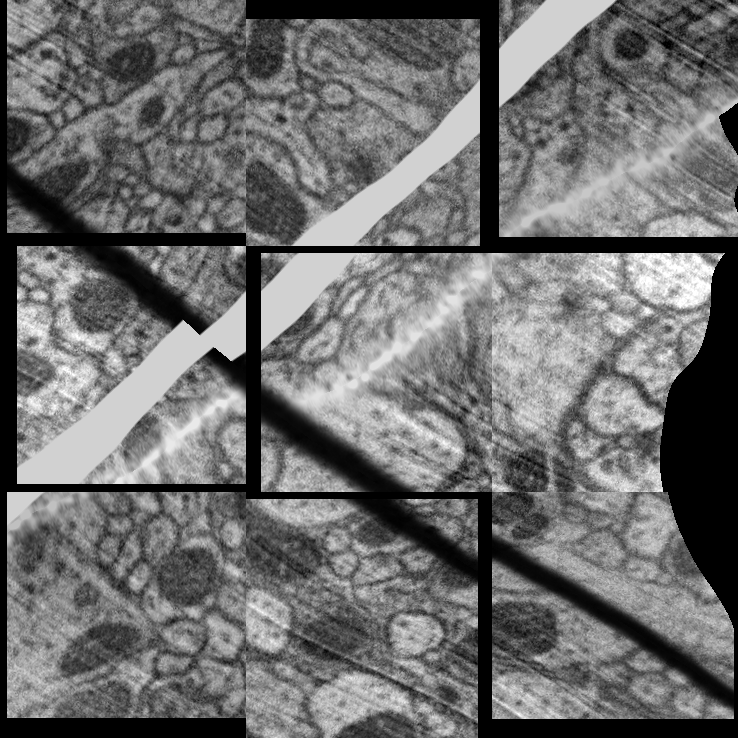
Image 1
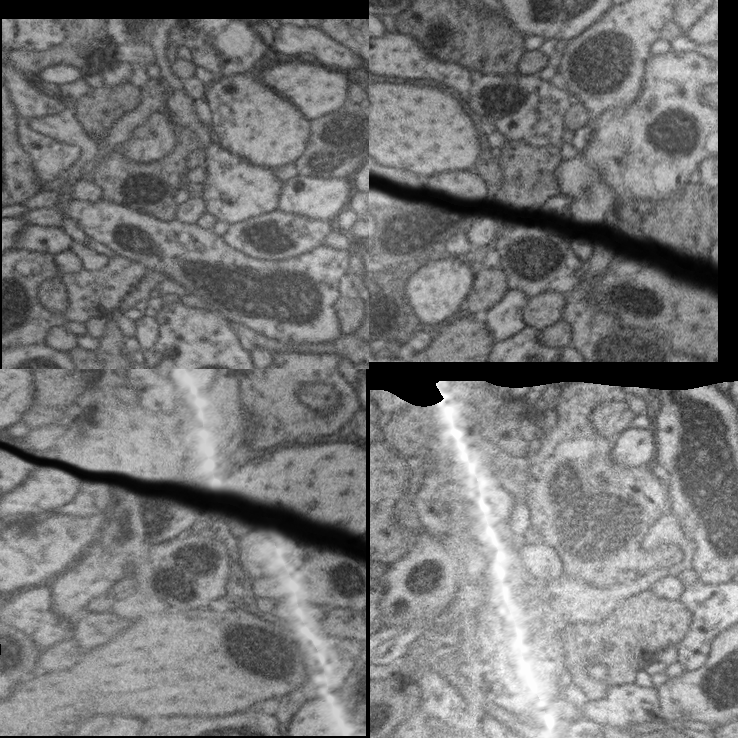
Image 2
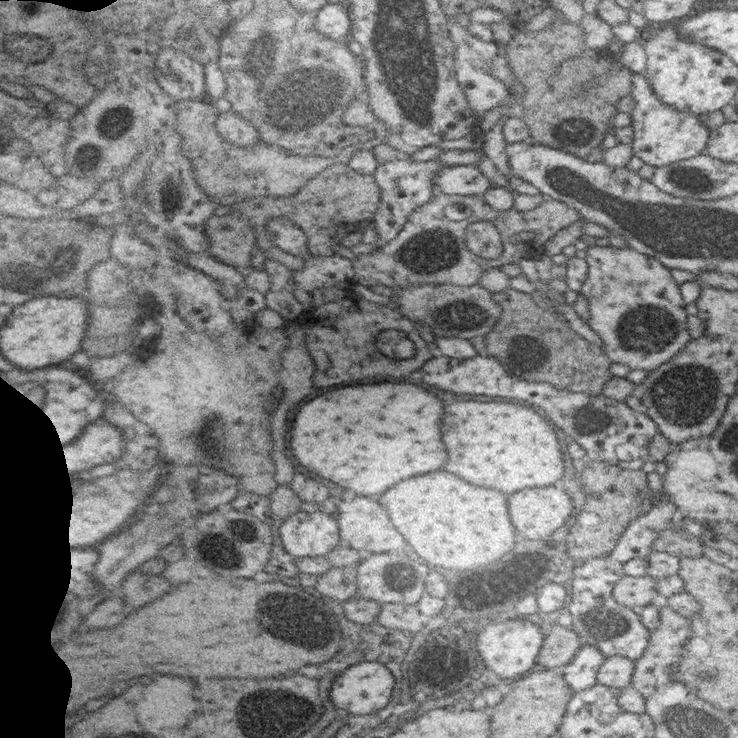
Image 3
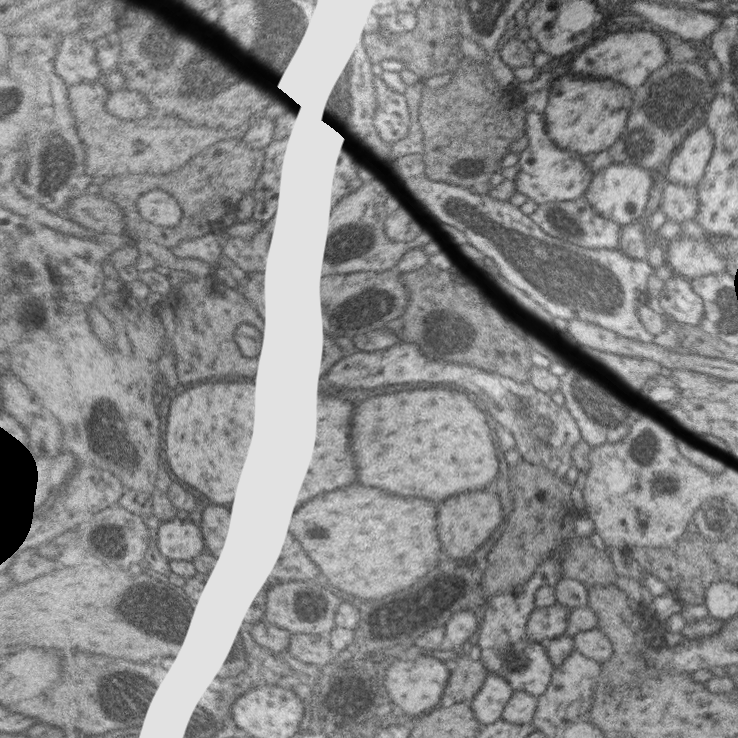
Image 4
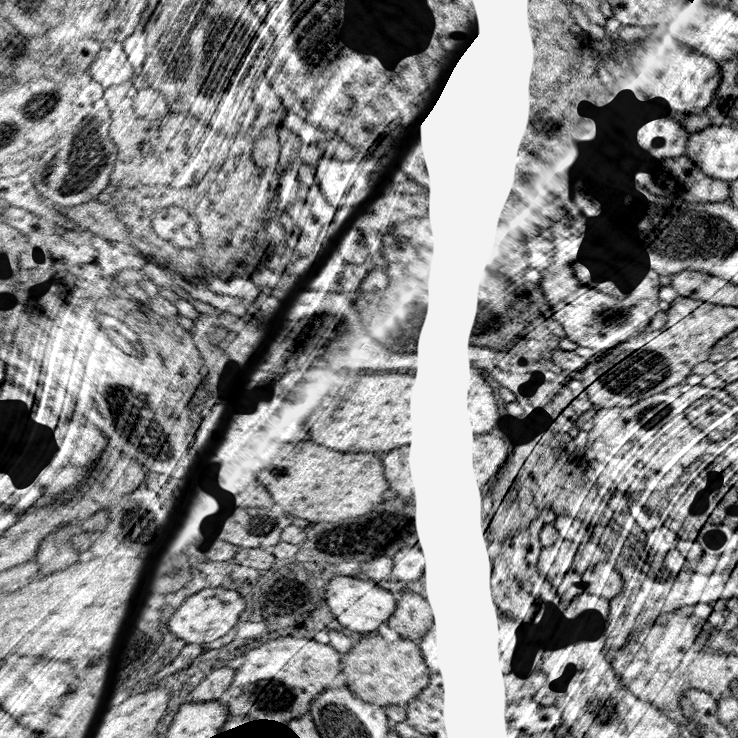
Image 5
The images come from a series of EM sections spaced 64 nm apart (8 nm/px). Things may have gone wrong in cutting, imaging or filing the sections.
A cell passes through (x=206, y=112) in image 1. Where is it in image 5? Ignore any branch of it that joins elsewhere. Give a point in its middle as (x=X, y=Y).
(x=365, y=180)

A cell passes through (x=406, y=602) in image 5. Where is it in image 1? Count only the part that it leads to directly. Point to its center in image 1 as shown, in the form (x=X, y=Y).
(x=232, y=601)

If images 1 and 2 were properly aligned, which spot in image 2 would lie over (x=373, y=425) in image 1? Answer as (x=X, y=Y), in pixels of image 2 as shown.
(x=300, y=474)

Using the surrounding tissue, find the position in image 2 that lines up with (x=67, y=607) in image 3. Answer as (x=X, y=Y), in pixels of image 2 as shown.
(x=20, y=646)

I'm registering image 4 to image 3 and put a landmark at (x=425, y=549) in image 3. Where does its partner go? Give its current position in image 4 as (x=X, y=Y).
(x=339, y=576)

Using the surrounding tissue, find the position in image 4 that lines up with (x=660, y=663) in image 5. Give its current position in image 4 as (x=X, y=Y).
(x=648, y=733)

